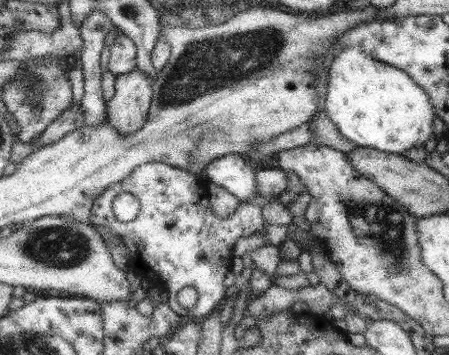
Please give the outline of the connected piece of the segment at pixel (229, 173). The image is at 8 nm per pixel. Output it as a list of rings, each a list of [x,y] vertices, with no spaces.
[[[225,154],[206,166],[207,182],[215,182],[240,201],[256,196],[256,177],[246,158],[239,154]]]

